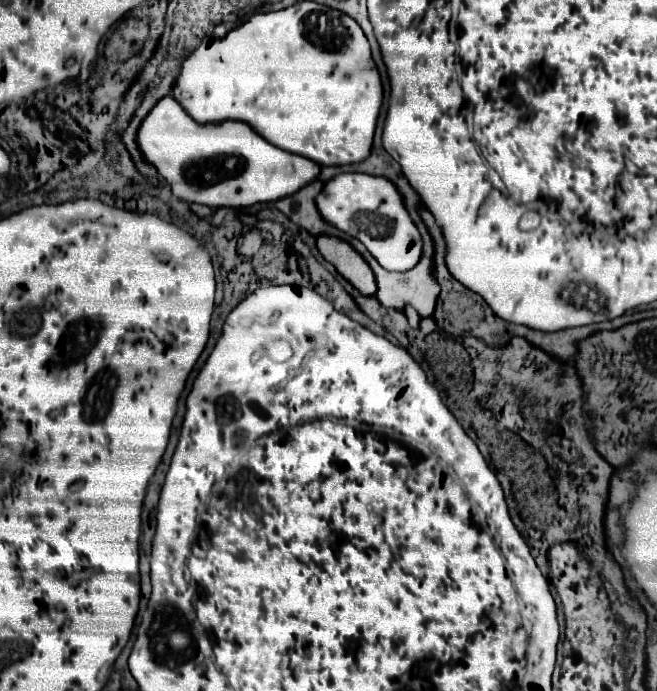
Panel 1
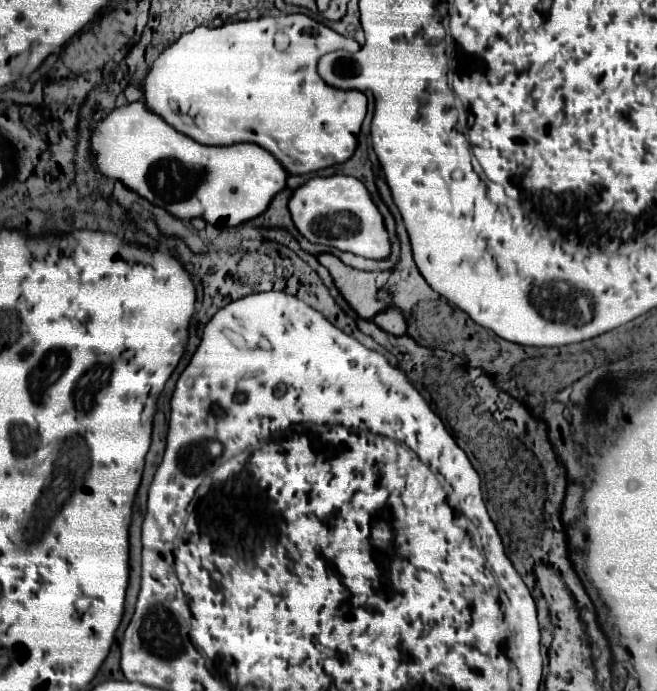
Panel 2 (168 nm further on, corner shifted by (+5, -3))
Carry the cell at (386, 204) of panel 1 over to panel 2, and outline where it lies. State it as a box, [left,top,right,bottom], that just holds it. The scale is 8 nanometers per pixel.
[288,175,390,259]

